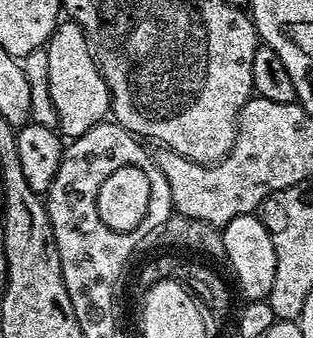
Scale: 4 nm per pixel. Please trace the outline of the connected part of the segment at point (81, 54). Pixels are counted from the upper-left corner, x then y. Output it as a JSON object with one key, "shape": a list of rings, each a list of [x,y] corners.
{"shape":[[[62,20],[57,30],[50,35],[49,44],[44,50],[47,55],[47,79],[51,79],[51,99],[55,102],[57,112],[57,129],[69,139],[83,135],[83,131],[91,131],[91,127],[95,127],[110,116],[111,106],[109,88],[99,71],[97,60],[93,57],[93,50],[89,48],[85,33],[73,21]]]}

